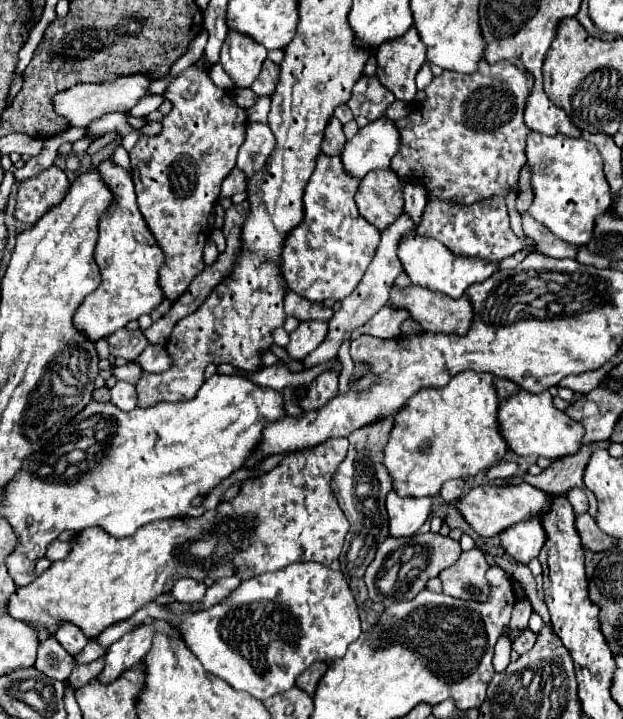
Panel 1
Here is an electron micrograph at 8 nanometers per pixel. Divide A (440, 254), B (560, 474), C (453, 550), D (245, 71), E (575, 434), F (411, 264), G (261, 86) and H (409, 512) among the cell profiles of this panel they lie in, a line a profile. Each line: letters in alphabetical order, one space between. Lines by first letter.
A F
B
C
D
E
G
H

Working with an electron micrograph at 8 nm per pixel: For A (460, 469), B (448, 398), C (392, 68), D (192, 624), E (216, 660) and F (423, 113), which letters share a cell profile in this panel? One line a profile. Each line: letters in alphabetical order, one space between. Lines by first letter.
A B
C
D E
F

